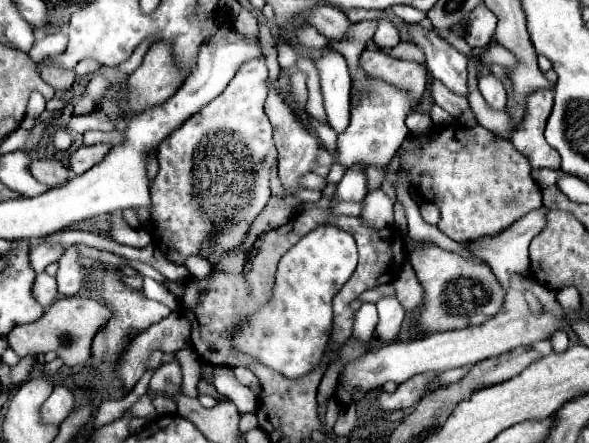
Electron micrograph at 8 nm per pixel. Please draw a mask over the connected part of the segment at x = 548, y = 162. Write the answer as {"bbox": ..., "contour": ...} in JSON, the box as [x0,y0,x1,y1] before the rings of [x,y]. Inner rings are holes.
{"bbox":[514,89,560,169],"contour":[[[536,89],[528,93],[524,103],[524,119],[520,127],[514,131],[514,147],[522,151],[534,169],[548,167],[560,169],[560,155],[552,149],[544,139],[546,119],[552,111],[554,91],[552,89]]]}

